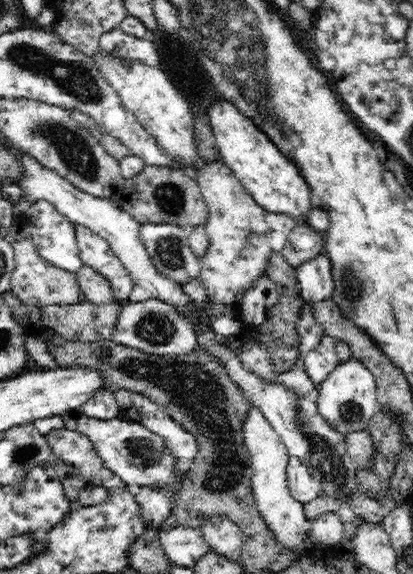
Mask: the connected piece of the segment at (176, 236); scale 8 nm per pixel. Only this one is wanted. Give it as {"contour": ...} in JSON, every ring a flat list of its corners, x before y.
{"contour":[[140,223,138,234,142,243,145,245,151,262,156,269,167,278,182,285,189,279,200,278,200,259,191,250,188,243,188,228,176,224,165,223]]}

